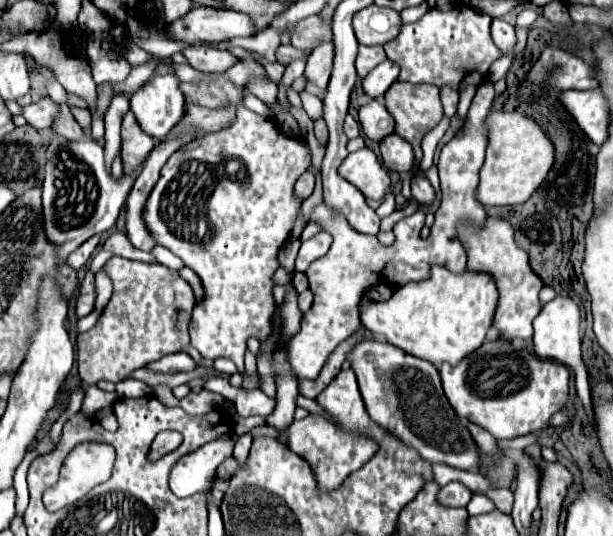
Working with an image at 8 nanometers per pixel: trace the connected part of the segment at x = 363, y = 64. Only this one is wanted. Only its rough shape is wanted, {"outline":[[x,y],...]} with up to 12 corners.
{"outline":[[360,46],[358,76],[364,78],[384,60],[382,46]]}

